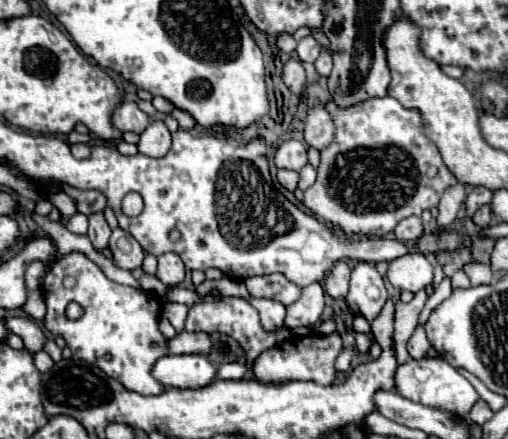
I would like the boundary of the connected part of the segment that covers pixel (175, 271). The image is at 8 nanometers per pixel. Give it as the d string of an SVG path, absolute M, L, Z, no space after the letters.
M176 252L162 254L158 258L158 272L156 276L168 284L168 286L178 286L184 280L184 262Z

